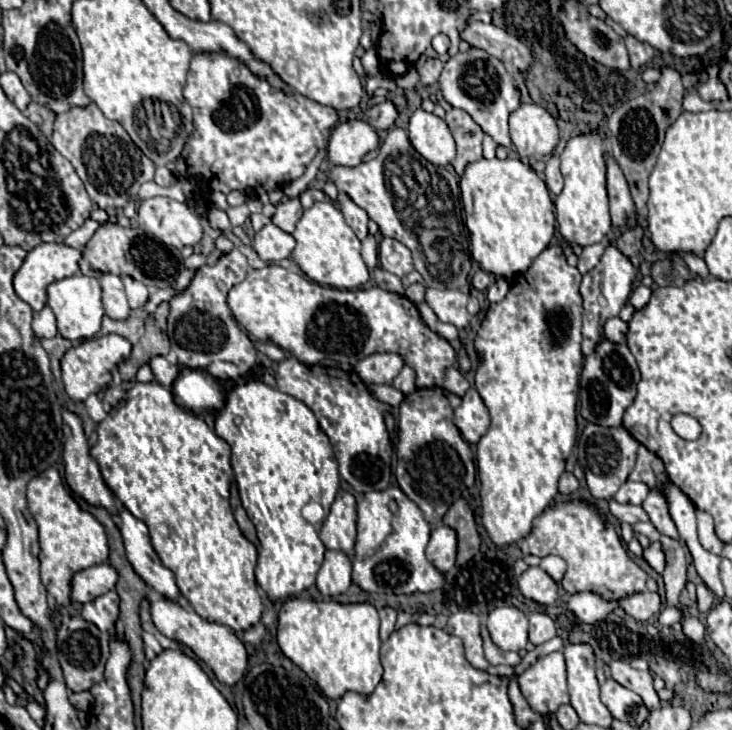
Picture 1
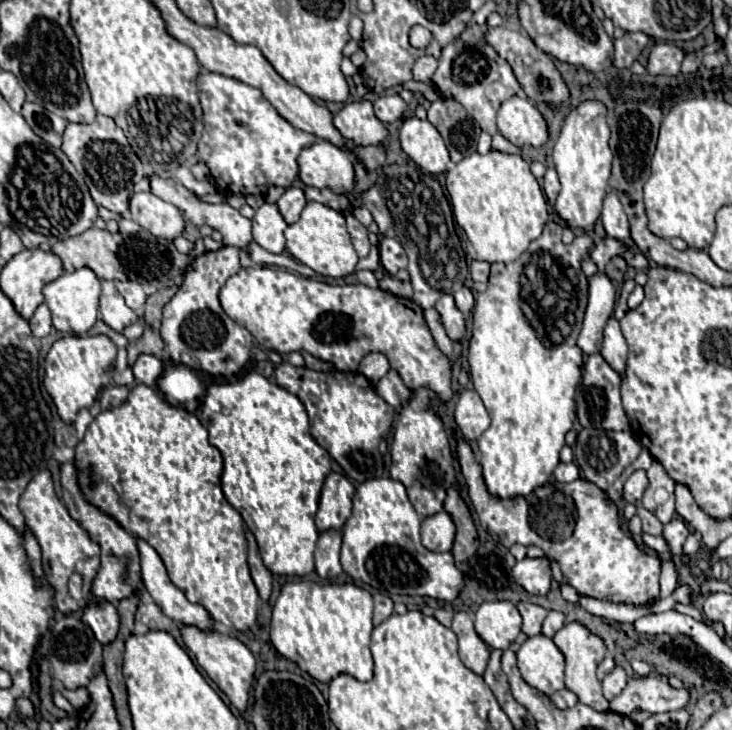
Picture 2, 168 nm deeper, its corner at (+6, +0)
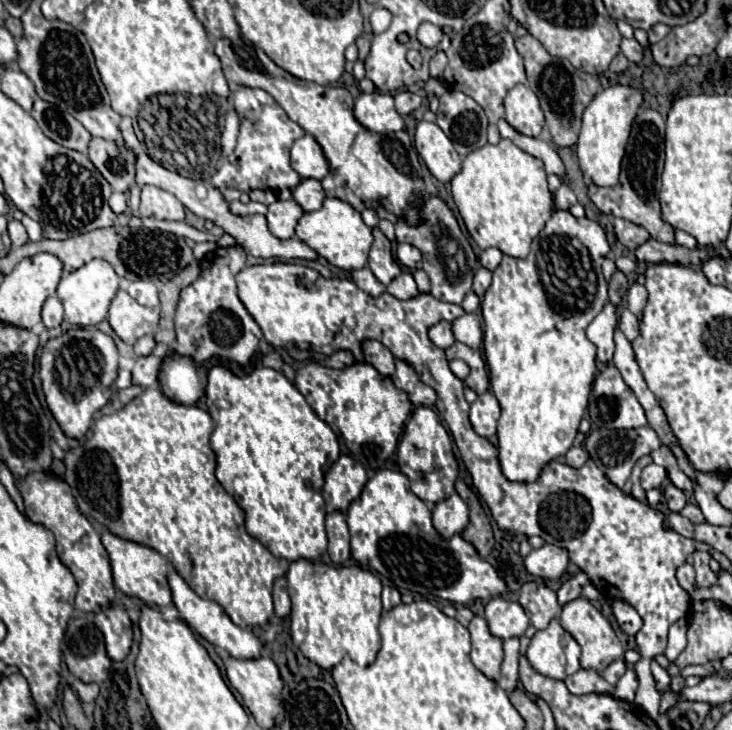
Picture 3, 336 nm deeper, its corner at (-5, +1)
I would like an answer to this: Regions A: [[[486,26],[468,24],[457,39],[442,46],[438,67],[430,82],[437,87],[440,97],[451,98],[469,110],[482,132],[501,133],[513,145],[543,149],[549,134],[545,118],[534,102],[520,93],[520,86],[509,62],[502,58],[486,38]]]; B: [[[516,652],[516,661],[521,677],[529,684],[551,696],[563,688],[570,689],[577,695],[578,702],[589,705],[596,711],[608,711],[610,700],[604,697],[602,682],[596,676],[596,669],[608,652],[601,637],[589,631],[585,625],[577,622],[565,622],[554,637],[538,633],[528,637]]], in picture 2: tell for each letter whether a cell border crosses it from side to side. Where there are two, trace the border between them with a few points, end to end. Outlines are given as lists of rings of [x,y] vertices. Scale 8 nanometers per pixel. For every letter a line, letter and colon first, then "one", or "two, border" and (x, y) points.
A: two, border (518, 94), (512, 94), (499, 106), (495, 115), (498, 131)
B: two, border (552, 638), (551, 640), (564, 657), (563, 682), (565, 687)

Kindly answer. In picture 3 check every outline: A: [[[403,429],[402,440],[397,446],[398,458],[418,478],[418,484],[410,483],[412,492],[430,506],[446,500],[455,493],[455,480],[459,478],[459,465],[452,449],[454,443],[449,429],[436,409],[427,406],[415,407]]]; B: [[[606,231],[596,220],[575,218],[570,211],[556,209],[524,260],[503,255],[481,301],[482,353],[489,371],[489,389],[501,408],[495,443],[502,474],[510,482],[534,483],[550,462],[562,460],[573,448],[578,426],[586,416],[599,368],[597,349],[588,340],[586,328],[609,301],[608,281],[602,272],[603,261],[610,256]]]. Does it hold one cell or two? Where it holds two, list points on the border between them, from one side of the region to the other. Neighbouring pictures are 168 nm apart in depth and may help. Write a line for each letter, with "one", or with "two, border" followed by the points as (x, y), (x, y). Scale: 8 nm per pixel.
A: one
B: one

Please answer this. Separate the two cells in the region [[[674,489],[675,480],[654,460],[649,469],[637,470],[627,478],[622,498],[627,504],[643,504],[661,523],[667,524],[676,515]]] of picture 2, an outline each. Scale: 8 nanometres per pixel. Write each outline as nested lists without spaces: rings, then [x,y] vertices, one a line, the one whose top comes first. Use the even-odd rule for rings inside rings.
[[[659,461],[646,469],[648,485],[643,492],[640,504],[655,514],[661,523],[667,524],[676,515],[676,482],[667,474]]]
[[[637,470],[625,481],[623,496],[628,503],[640,504],[643,492],[648,485],[646,470]]]

